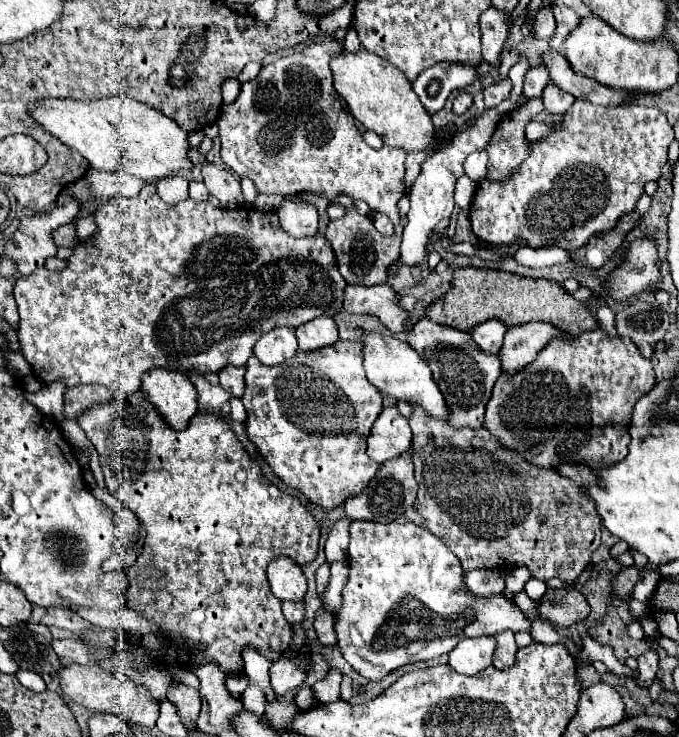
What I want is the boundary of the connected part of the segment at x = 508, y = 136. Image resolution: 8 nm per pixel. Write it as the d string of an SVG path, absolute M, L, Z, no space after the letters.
M530 100L530 102L522 104L520 108L514 108L512 112L508 112L506 116L502 116L490 144L484 148L488 152L488 176L486 176L488 180L496 180L496 182L500 182L502 178L508 180L520 168L522 160L526 160L526 156L530 156L530 140L526 140L524 130L528 126L528 122L534 120L534 116L540 112L540 108L542 108L542 100Z

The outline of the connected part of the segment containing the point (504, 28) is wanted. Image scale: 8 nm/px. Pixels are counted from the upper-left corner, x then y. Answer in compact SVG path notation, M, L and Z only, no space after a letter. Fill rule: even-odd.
M488 8L480 16L480 30L482 30L482 58L490 64L496 64L504 42L512 34L508 14L498 12L496 8Z

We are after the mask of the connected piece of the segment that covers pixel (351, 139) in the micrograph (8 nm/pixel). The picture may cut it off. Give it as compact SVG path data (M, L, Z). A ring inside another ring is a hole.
M326 40L310 44L292 56L280 58L260 70L260 74L242 84L240 96L232 104L222 104L218 116L220 142L222 142L222 162L238 178L250 178L258 194L280 194L280 196L298 196L298 194L316 194L326 200L336 196L350 196L352 200L364 200L372 212L388 214L390 220L398 222L398 200L404 196L404 160L406 152L400 148L382 146L380 150L370 148L358 128L354 126L354 116L346 108L346 102L338 96L332 84L330 60L342 54L342 44L338 40Z

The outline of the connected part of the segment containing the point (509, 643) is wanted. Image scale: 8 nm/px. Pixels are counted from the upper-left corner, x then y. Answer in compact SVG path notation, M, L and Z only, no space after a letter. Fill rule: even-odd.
M502 632L496 636L496 652L492 664L496 668L510 668L514 664L514 654L518 646L514 642L514 632Z

